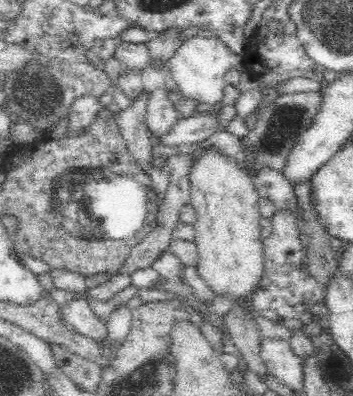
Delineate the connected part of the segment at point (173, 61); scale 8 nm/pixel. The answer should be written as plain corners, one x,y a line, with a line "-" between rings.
195,35
183,41
173,57
169,59
168,66
171,79
175,81
180,93
186,99
199,104
215,105
217,109
221,106
221,99
223,99
223,89
226,85
225,72
228,72
231,68
240,71
245,68
240,57
241,54
230,51
225,43
215,37
207,38

